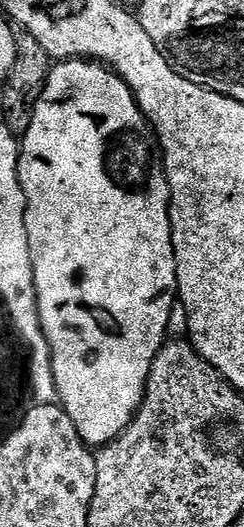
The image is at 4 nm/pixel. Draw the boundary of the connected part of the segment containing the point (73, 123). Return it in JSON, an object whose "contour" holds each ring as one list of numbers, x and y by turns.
{"contour":[[64,59,50,68,46,87,33,108,31,124,21,136,20,185,24,185,26,198,26,224,28,225,28,249,32,253,34,284,38,298,38,319,42,323,42,335,50,346,52,373,56,377,58,403,72,417,76,433,91,448,105,447,134,419,142,394,146,391,148,373,152,361,163,343,167,342,166,330,170,327,170,306,176,303,178,263,174,259,174,246,170,228,170,186,161,146,146,115,138,107,132,89,109,67,88,59]]}

